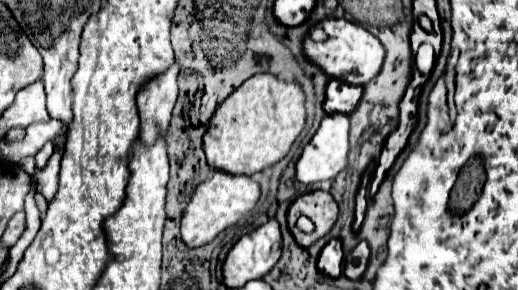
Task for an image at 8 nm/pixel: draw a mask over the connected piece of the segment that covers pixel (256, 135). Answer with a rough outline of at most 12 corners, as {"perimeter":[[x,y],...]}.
{"perimeter":[[256,74],[214,110],[210,168],[254,176],[304,128],[294,82]]}

